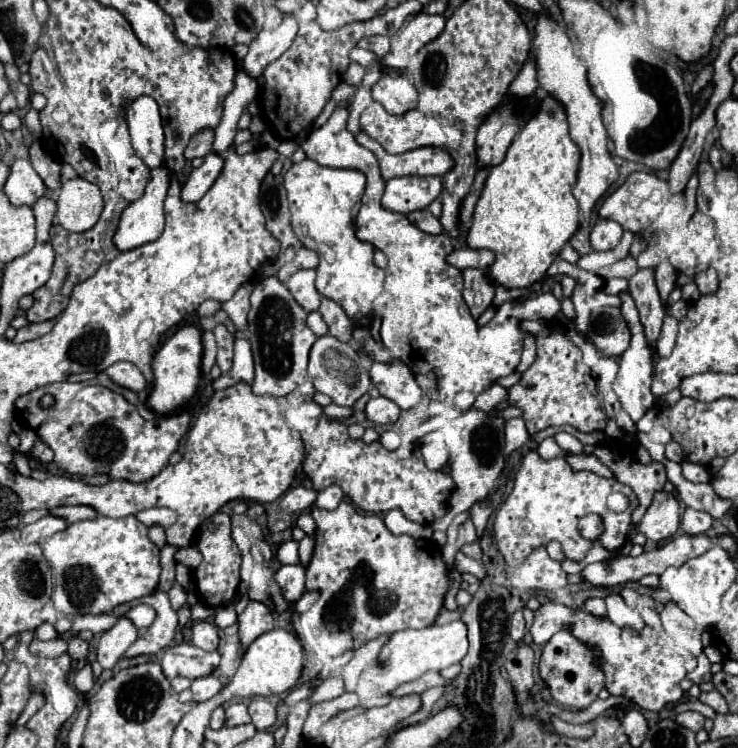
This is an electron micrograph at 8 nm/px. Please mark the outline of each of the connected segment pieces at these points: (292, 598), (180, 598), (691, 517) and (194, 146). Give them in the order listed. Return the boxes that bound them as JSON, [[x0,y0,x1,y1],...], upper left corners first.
[[276,565,304,603],[168,583,186,609],[682,509,714,535],[186,129,214,159]]

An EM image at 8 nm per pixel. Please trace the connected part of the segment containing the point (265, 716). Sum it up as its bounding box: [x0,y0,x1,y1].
[248,697,276,731]

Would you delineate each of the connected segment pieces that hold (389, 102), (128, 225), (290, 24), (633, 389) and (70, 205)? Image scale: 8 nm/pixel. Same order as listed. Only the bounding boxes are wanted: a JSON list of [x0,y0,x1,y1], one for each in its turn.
[[372,75,418,115],[112,167,170,251],[242,15,298,79],[612,293,654,423],[56,177,104,233]]

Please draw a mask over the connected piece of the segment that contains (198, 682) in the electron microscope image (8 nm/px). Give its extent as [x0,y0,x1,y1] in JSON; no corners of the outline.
[190,675,222,701]

